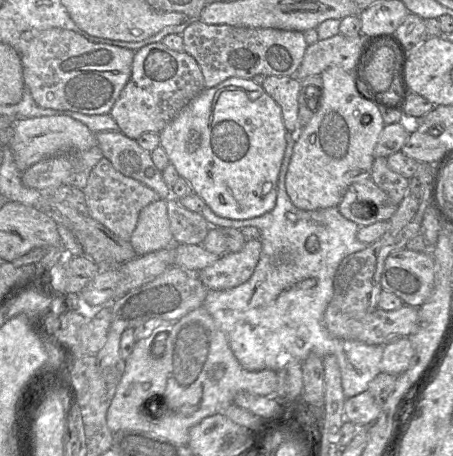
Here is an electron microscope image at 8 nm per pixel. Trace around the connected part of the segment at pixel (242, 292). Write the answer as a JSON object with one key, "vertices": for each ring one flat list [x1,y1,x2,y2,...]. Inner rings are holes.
{"vertices":[[287,131,286,142,276,205,272,211,251,219,233,220,217,216,207,205,203,208,201,214,211,221,211,227,255,227,260,231,262,245,260,259,250,279,231,289,208,290,203,307,225,334,244,369,278,372,292,361,302,363,310,354,321,358,333,355,340,368,345,398,349,399,367,391,369,383,381,373,385,345,369,345,333,336,324,325,324,313,333,298,333,281,340,263,369,245,357,238,360,226,346,219,337,207,304,211,294,206,285,182,296,134]]}

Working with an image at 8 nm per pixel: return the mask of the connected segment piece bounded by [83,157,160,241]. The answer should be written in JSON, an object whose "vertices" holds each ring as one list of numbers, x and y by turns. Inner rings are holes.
{"vertices":[[105,157,92,169,83,192,87,214,126,241,130,240,135,230,141,210,160,199,159,195,151,188,117,171]]}

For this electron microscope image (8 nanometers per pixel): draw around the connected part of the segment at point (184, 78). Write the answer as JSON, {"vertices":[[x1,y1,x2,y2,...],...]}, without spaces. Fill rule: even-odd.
{"vertices":[[162,42,151,43,135,51,130,79,109,114,125,136,137,140,147,132,160,133,205,88,200,66,192,56,171,50]]}

